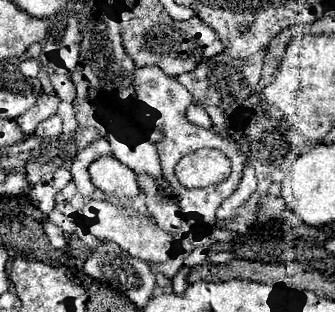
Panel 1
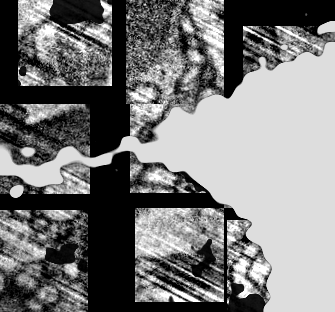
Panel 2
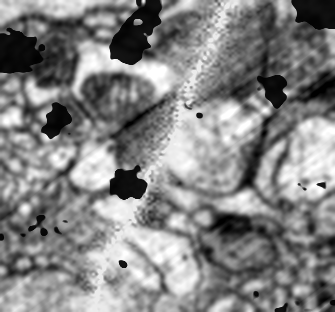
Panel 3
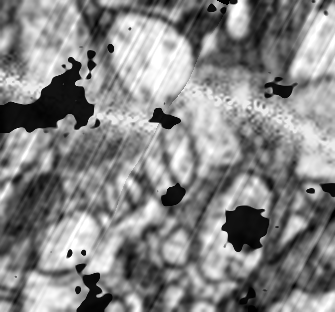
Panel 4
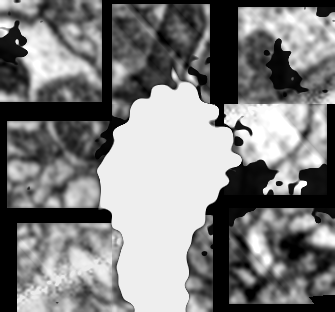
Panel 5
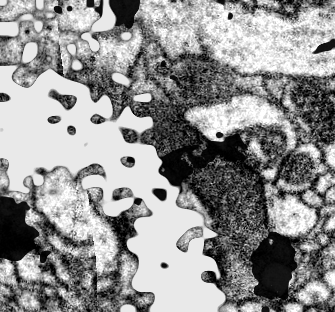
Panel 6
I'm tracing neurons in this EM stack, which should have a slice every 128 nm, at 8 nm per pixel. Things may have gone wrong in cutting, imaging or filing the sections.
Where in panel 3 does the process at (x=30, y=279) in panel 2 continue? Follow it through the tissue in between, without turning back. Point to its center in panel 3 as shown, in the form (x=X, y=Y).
(x=174, y=254)

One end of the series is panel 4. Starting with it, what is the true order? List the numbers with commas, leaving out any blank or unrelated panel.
4, 1, 5, 3, 6, 2

